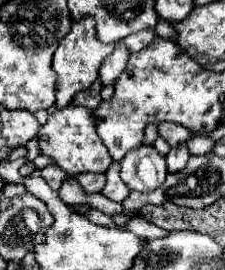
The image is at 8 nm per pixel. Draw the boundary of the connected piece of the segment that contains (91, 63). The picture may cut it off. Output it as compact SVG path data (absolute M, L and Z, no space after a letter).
M91 17L71 23L71 31L63 37L63 41L59 43L59 47L53 55L53 69L57 73L57 103L55 105L59 109L69 107L79 91L89 89L97 81L99 67L113 49L115 49L115 43L111 43L111 45L99 43L99 39L95 35L95 21Z

